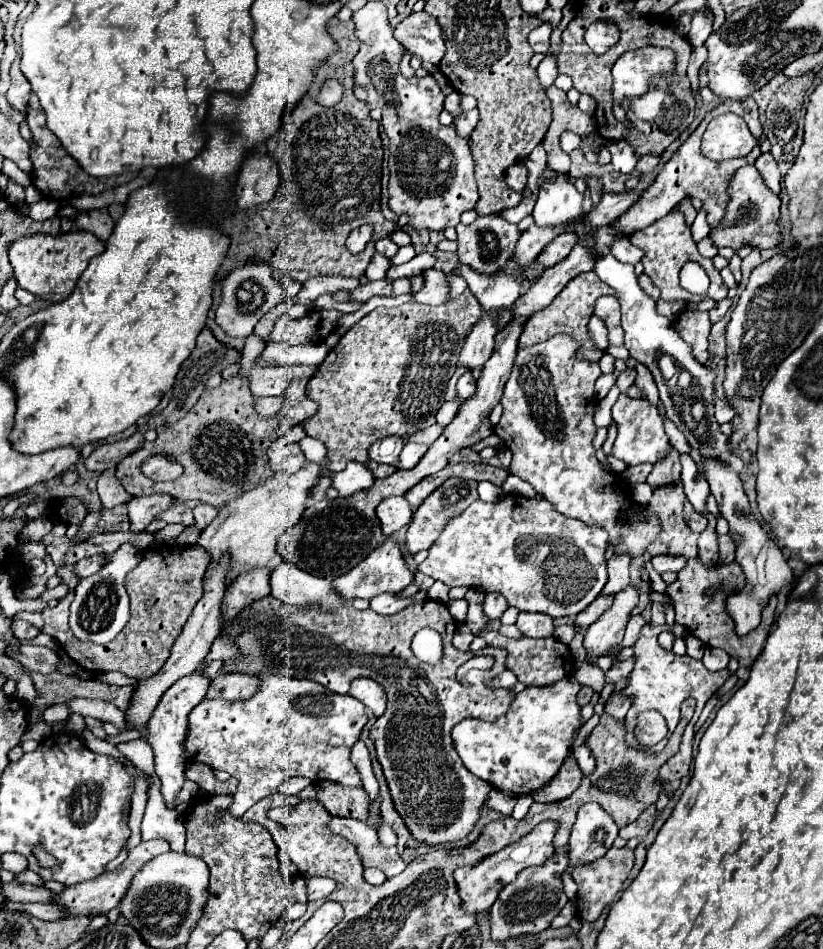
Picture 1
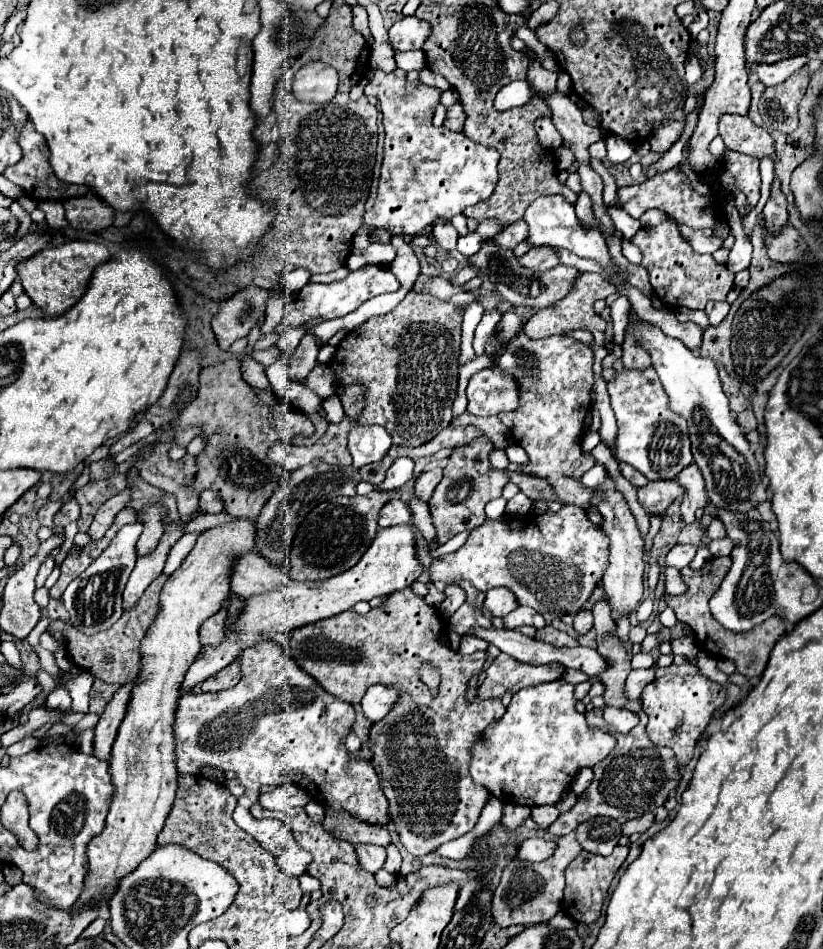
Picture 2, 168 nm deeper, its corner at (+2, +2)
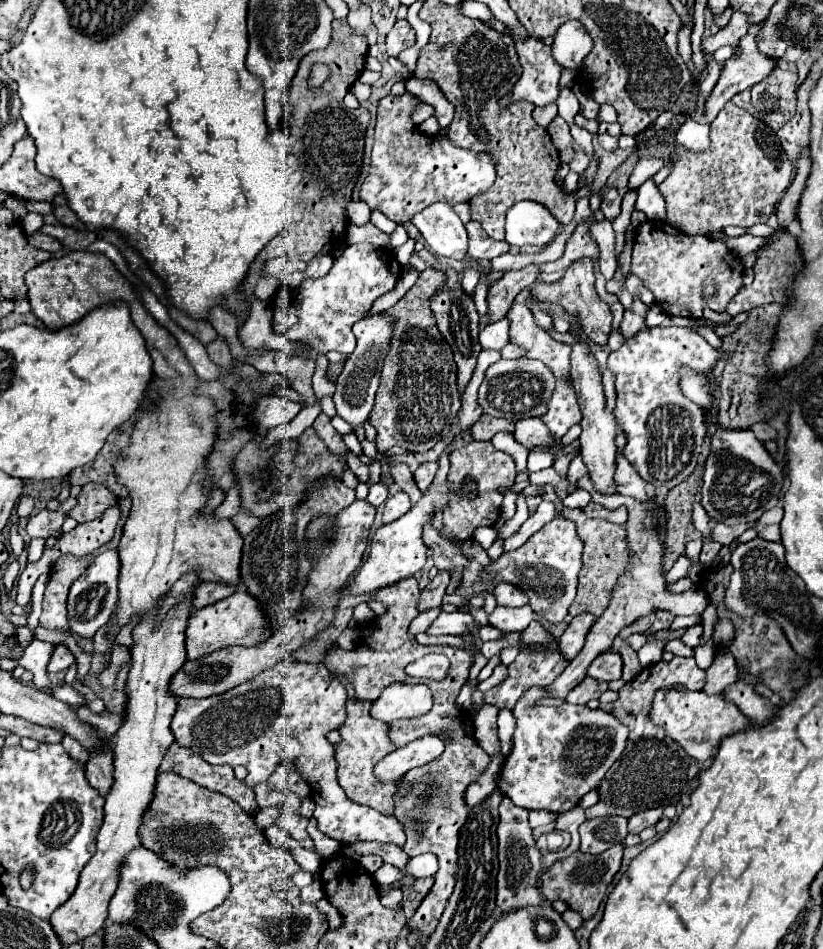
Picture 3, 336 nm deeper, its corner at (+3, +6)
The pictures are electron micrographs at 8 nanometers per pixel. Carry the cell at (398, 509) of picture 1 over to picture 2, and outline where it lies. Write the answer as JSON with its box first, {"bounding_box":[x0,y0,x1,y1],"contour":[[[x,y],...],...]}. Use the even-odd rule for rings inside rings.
{"bounding_box":[378,500,410,528],"contour":[[[390,500],[380,510],[380,518],[378,518],[378,526],[380,528],[408,524],[408,522],[410,522],[410,510],[408,510],[408,506],[406,506],[404,500]]]}

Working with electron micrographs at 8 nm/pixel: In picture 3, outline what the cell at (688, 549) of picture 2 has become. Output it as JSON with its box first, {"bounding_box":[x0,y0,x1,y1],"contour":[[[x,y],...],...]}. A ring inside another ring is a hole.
{"bounding_box":[713,524,755,546],"contour":[[[715,524],[713,526],[713,540],[721,542],[723,546],[729,546],[735,538],[739,538],[749,526],[755,526],[755,524],[739,524],[739,526],[723,526],[723,524]]]}

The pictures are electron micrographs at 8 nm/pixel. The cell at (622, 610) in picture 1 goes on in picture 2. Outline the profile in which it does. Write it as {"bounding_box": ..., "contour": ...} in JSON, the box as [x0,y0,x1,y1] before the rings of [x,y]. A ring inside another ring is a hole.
{"bounding_box":[598,478,644,620],"contour":[[[608,478],[598,490],[606,490],[606,500],[598,506],[600,514],[604,516],[604,530],[610,536],[610,566],[604,572],[602,588],[608,596],[608,604],[612,610],[612,618],[618,620],[624,614],[630,614],[638,608],[642,600],[642,574],[644,574],[644,542],[640,536],[640,530],[636,526],[636,520],[624,500],[624,496],[614,488],[612,480]]]}

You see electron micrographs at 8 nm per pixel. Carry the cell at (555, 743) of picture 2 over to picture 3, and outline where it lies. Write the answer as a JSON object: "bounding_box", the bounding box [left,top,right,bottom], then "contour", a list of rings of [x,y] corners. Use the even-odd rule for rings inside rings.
{"bounding_box":[497,688,629,814],"contour":[[[545,688],[529,690],[519,700],[519,706],[515,706],[513,714],[517,718],[517,730],[513,740],[513,752],[505,760],[497,788],[515,802],[515,806],[527,808],[527,810],[549,810],[555,814],[569,812],[573,806],[579,804],[579,800],[591,792],[597,790],[607,770],[619,760],[619,756],[625,750],[629,728],[621,724],[611,712],[605,712],[601,708],[591,710],[587,706],[577,704],[561,704],[561,706],[533,706],[533,702],[547,696]]]}

